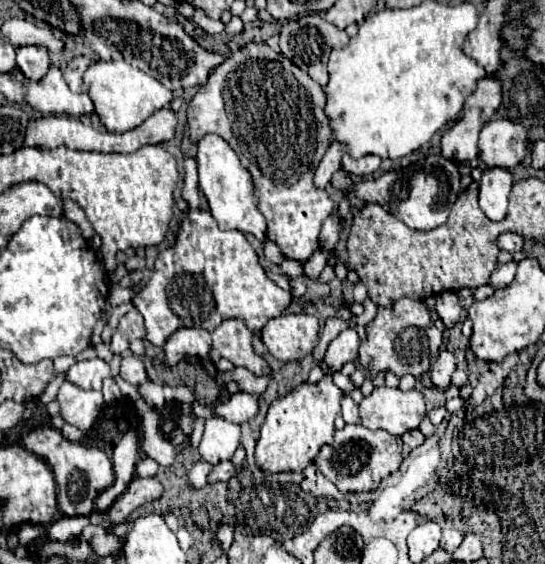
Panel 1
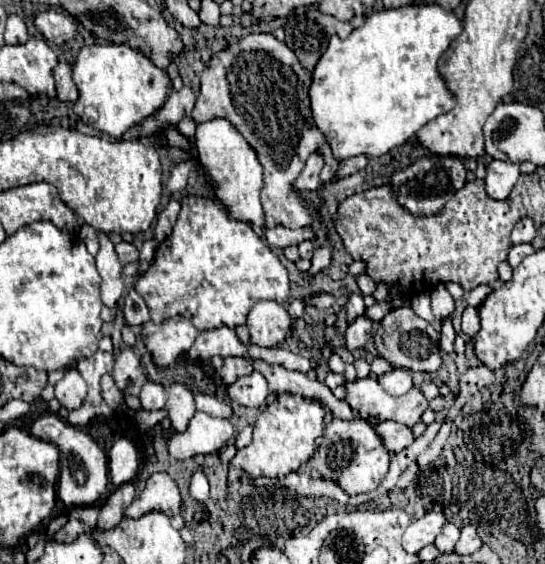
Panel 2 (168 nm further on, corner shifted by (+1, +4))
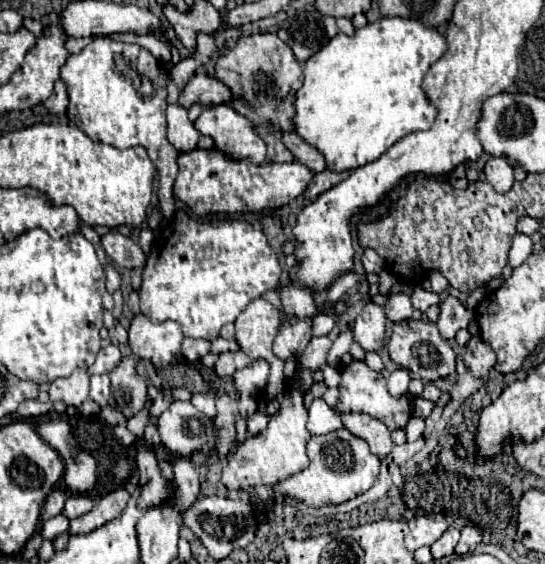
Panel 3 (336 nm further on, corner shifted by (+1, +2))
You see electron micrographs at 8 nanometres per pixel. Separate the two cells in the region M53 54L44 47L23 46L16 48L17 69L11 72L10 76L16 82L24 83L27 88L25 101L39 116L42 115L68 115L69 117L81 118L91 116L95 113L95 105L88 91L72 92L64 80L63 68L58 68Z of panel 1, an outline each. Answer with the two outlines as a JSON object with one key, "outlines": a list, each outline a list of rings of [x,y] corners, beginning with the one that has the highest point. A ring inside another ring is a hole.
{"outlines":[[[[44,47],[16,48],[17,69],[33,82],[41,82],[43,77],[49,73],[49,69],[56,64],[56,61],[51,58],[54,58],[53,54]]],[[[54,64],[41,82],[33,82],[26,78],[19,69],[11,72],[10,76],[16,82],[24,83],[27,88],[25,101],[39,116],[68,115],[81,118],[95,113],[95,105],[88,91],[72,92],[64,80],[63,68]]]]}

